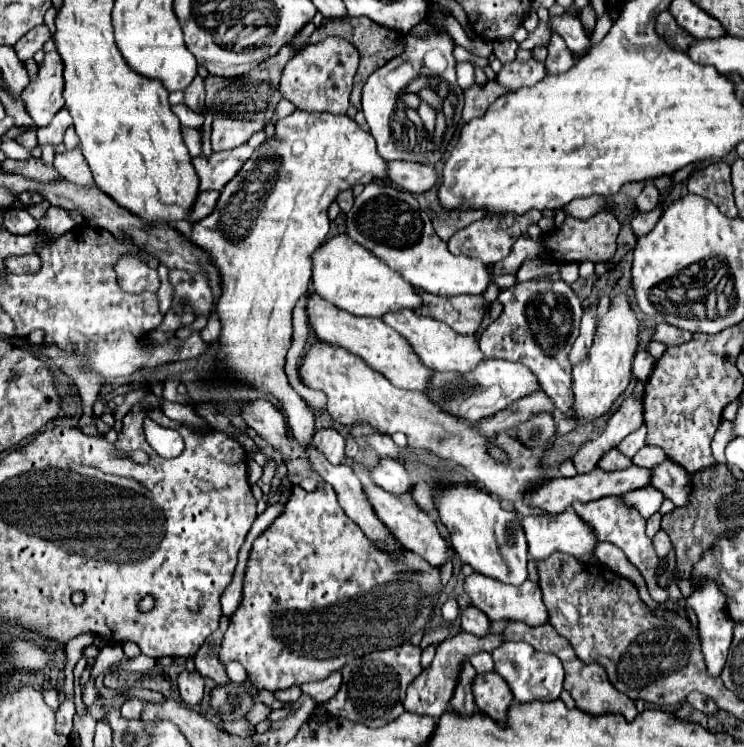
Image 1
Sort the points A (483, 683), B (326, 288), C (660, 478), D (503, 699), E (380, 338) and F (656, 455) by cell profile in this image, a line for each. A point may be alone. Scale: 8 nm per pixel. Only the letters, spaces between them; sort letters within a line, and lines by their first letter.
A D
B
C
E
F

